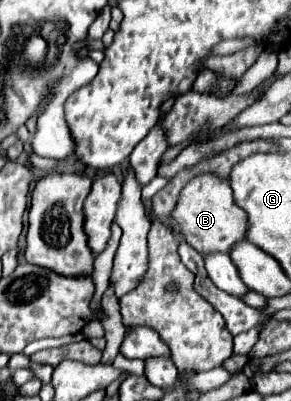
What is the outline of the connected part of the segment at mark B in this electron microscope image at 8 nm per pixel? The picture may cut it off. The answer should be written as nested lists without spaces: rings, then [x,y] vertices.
[[[197,174],[191,178],[177,198],[177,206],[169,214],[169,220],[179,226],[187,244],[191,244],[197,252],[229,252],[231,246],[245,238],[247,230],[247,216],[245,212],[233,202],[233,192],[227,180],[215,174]]]

